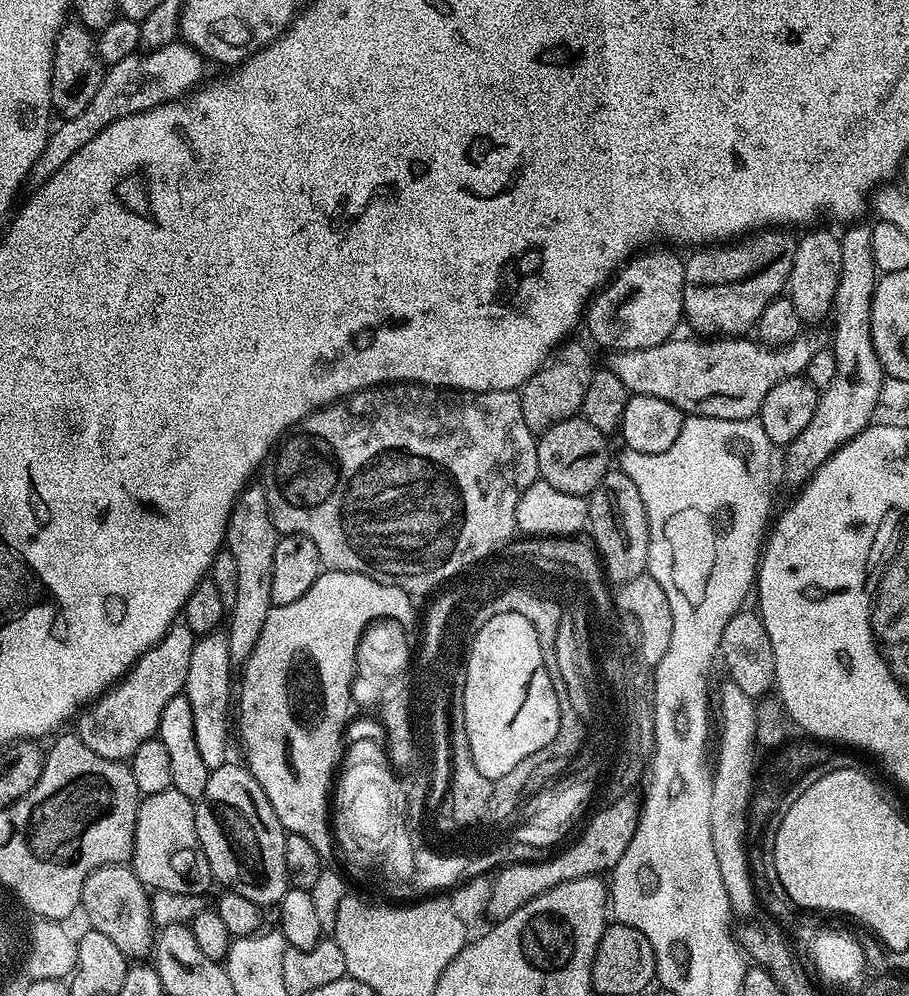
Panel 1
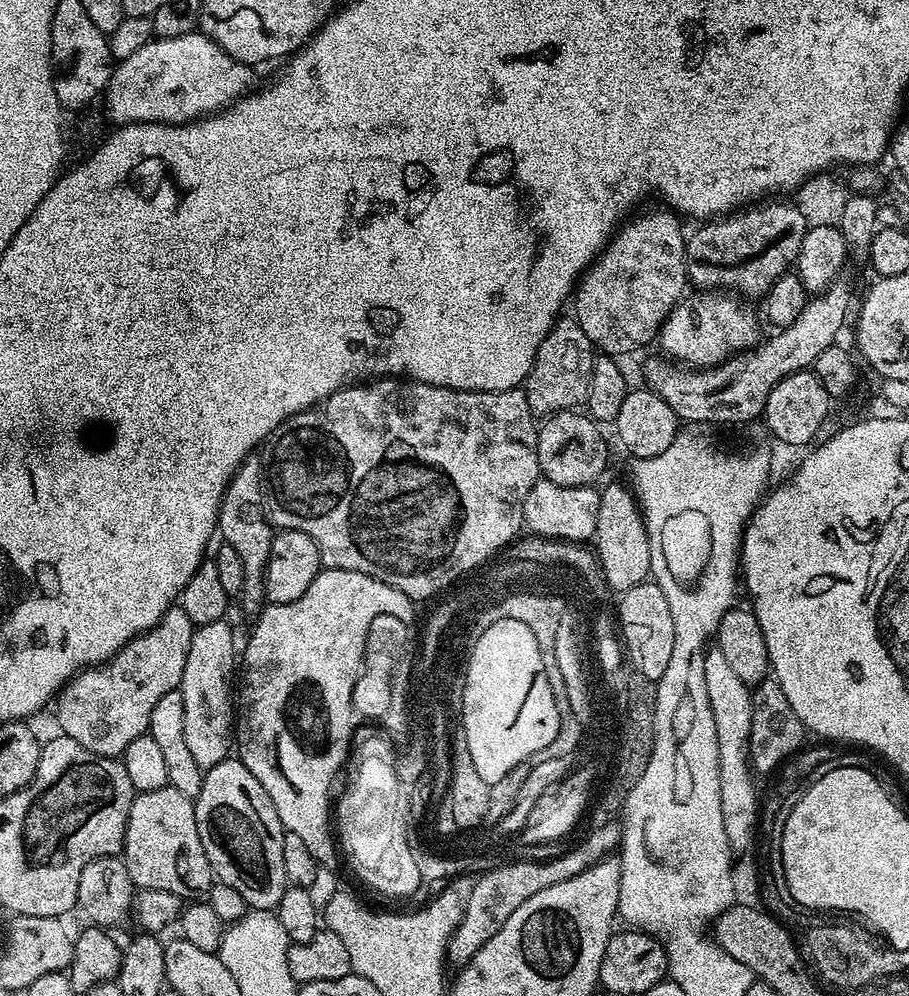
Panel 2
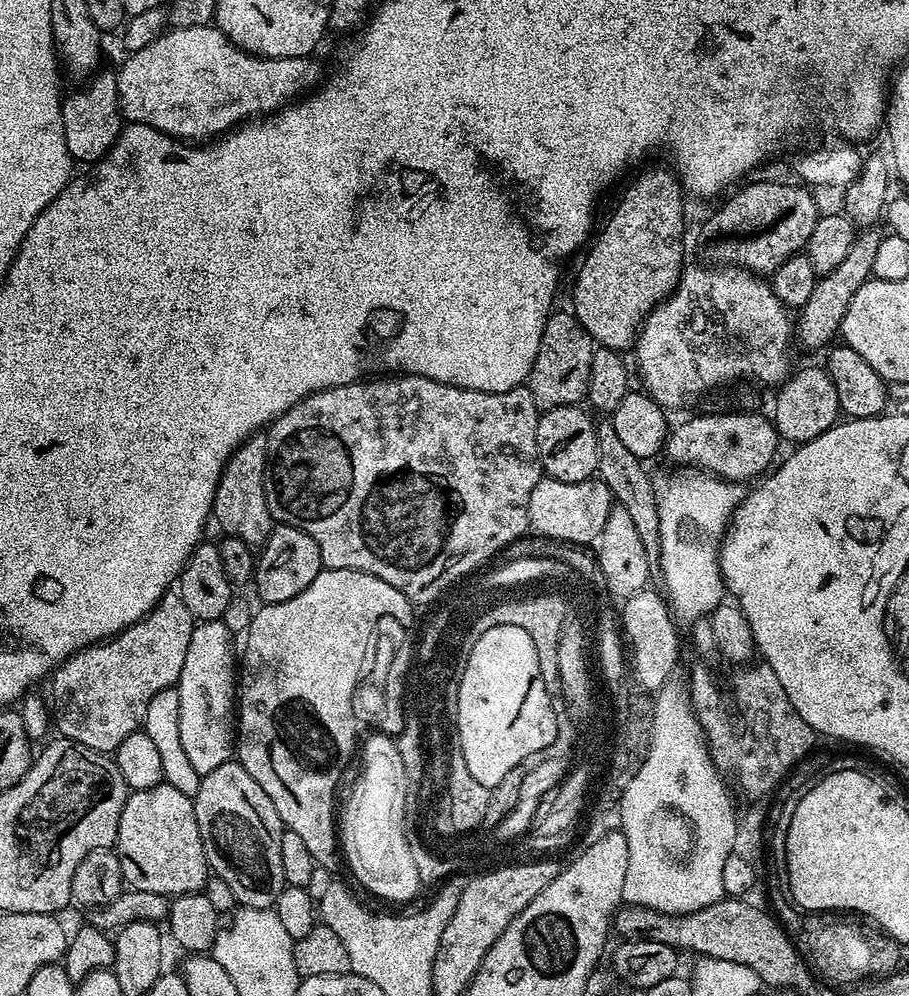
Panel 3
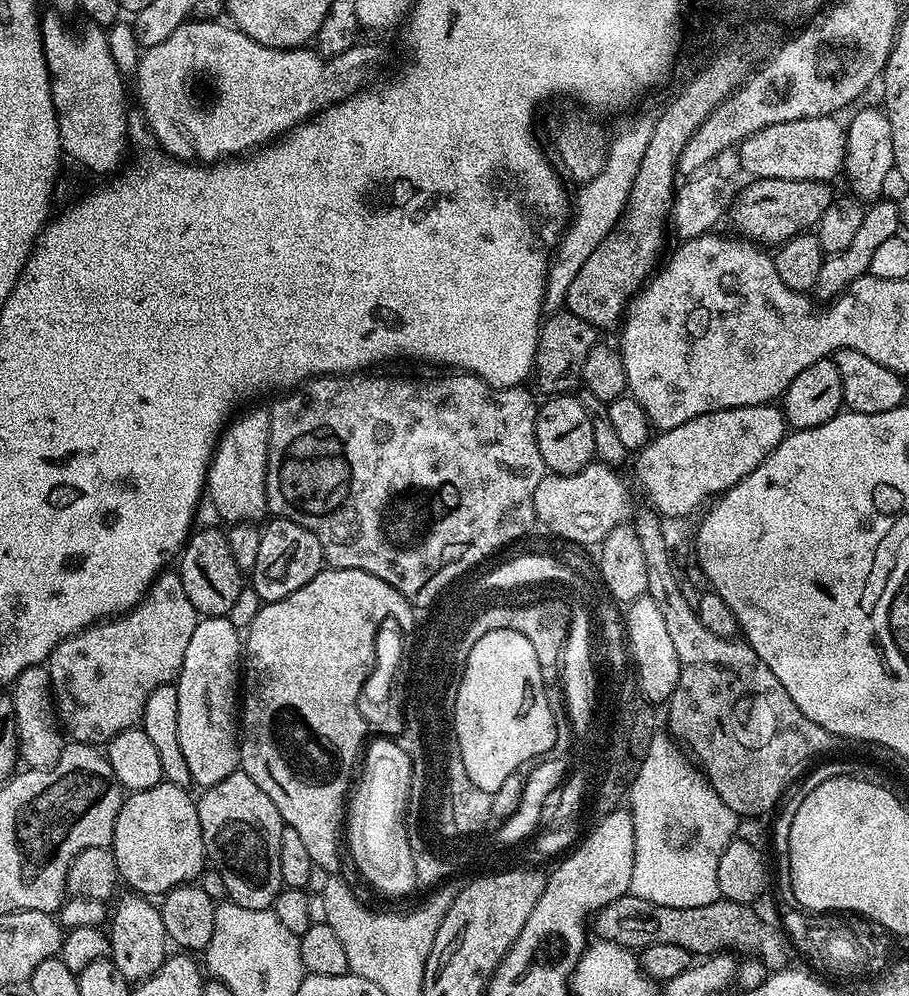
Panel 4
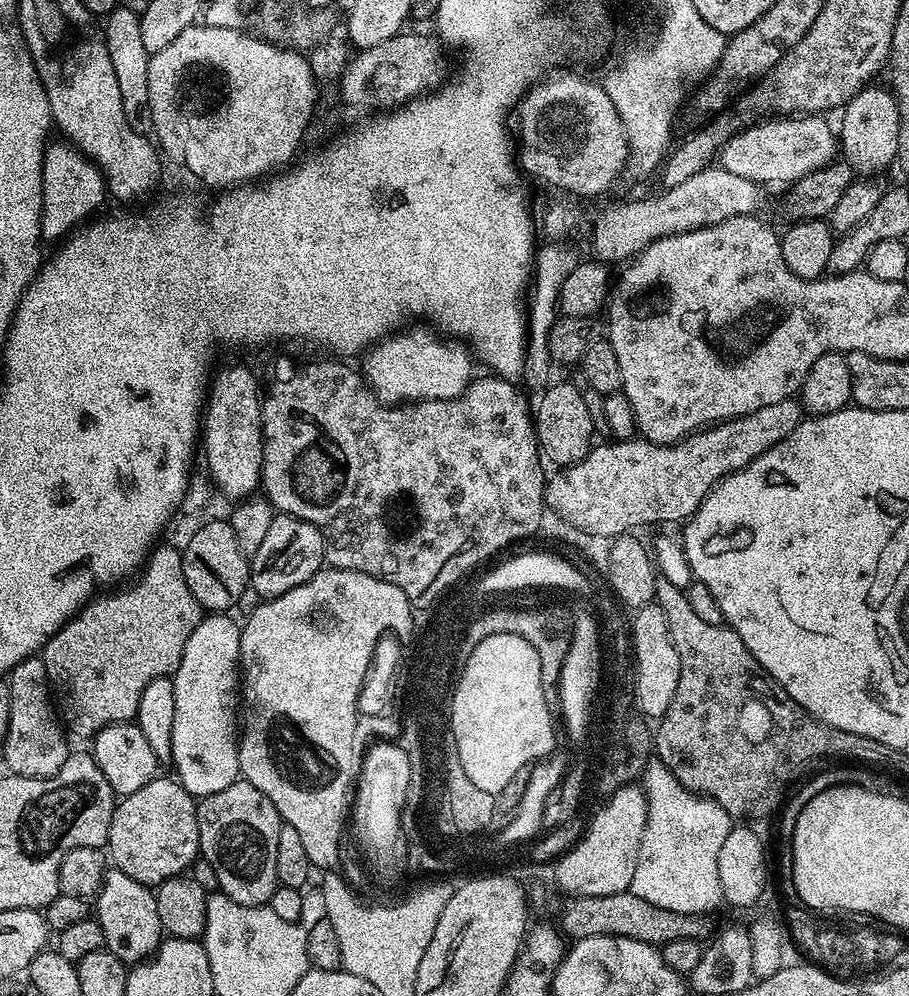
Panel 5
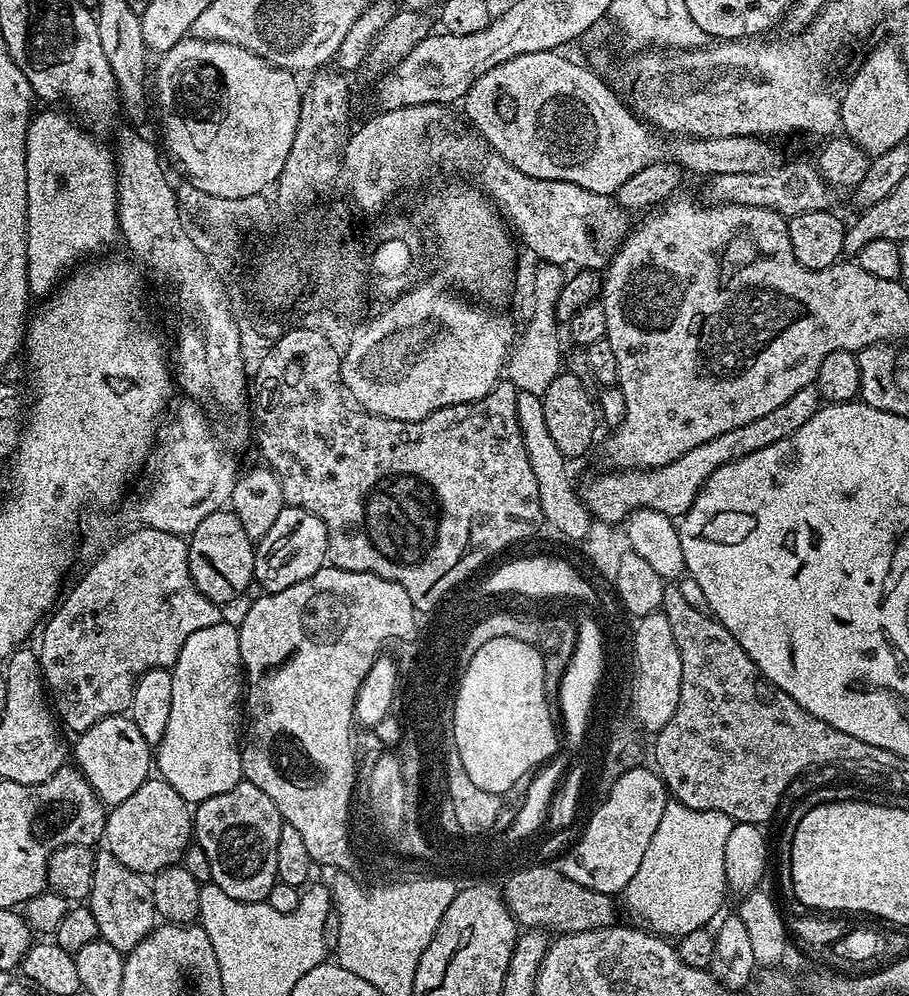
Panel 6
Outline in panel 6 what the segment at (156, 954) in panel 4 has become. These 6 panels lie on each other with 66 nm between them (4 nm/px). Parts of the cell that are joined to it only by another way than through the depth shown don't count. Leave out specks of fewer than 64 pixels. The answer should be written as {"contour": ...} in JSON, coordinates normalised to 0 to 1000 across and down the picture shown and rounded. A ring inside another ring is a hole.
{"contour":[[[118,853],[106,855],[103,861],[103,890],[99,894],[95,910],[103,918],[103,926],[108,926],[110,943],[121,946],[125,954],[140,958],[173,931],[174,921],[169,910],[167,885],[157,876],[143,873],[143,869],[134,869],[125,857]]]}

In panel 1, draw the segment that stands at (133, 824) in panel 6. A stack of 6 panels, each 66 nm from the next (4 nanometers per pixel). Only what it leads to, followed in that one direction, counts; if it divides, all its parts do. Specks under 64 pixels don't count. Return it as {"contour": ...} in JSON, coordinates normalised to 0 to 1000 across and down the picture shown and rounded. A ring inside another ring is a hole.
{"contour":[[[191,790],[178,793],[178,797],[165,797],[157,800],[152,813],[152,825],[147,829],[147,853],[143,870],[147,879],[160,892],[177,896],[187,894],[191,898],[213,898],[224,900],[229,891],[234,891],[235,881],[231,873],[231,865],[227,865],[227,857],[218,845],[216,832],[216,808],[205,797],[196,797]]]}

